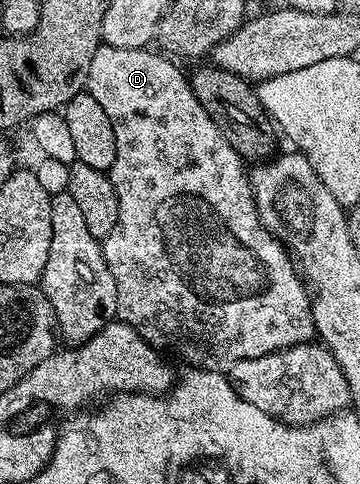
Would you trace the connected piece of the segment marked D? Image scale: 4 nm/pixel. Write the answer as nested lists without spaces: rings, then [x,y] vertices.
[[[97,47],[85,82],[85,90],[91,97],[95,97],[95,101],[99,101],[99,106],[106,111],[107,118],[111,121],[111,129],[115,129],[115,165],[111,165],[107,174],[111,185],[115,185],[115,197],[119,197],[119,221],[115,221],[115,229],[111,229],[109,236],[103,240],[103,250],[107,265],[111,269],[111,277],[115,277],[117,319],[131,325],[131,329],[135,329],[135,333],[139,333],[143,341],[147,341],[158,351],[178,351],[189,362],[190,368],[202,371],[227,373],[239,361],[263,357],[272,351],[286,351],[300,343],[314,342],[317,326],[313,320],[311,296],[285,244],[261,223],[246,160],[230,145],[227,137],[223,137],[219,125],[211,121],[207,109],[203,109],[199,97],[195,97],[191,89],[189,75],[181,72],[173,64],[176,62],[172,58],[154,51],[143,47]]]

